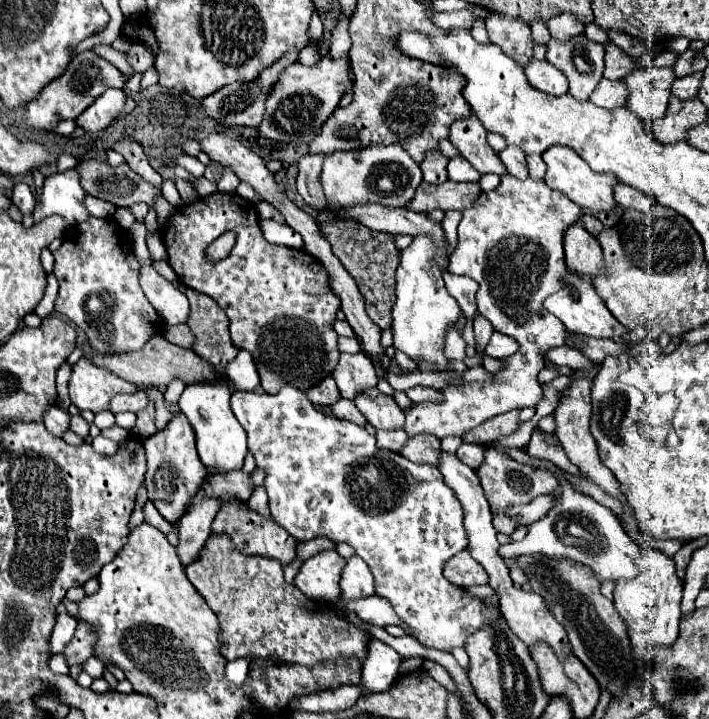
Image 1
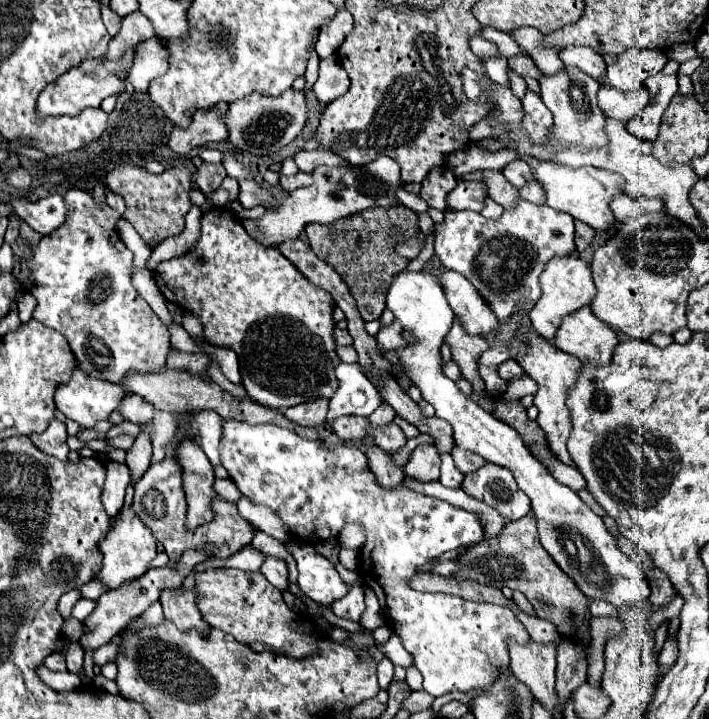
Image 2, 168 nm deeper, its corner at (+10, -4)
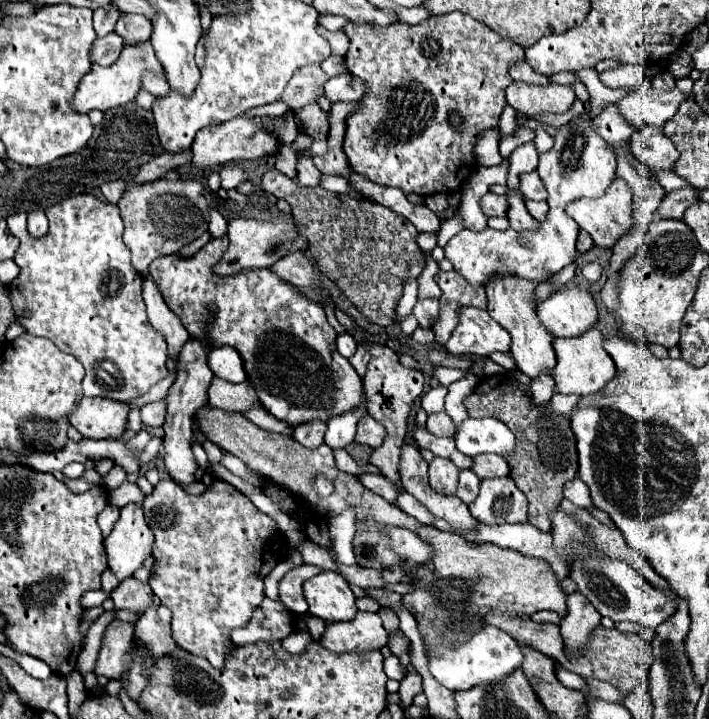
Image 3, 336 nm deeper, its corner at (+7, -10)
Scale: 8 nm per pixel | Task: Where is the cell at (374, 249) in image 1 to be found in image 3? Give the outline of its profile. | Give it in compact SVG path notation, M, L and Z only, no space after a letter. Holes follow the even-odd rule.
M277 169L263 175L261 187L271 195L289 201L321 273L339 285L343 295L369 323L381 327L391 325L397 301L403 295L405 279L419 277L425 269L425 253L417 245L419 231L415 225L381 203L373 203L371 199L355 201L349 195L331 193L319 185L305 187Z

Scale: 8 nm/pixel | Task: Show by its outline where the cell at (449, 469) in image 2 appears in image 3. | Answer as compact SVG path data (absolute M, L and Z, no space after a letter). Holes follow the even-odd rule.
M463 469L459 471L459 485L457 485L457 491L455 491L455 497L459 497L463 503L471 503L477 493L479 493L479 479L477 475L471 471L471 469Z

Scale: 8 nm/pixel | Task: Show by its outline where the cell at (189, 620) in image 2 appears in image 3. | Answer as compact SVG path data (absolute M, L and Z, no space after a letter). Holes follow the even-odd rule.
M161 479L153 493L143 501L143 513L147 525L155 533L155 567L151 571L149 585L159 597L161 605L171 609L171 635L179 647L191 651L193 655L205 657L213 667L223 667L223 659L235 647L229 639L231 629L243 627L251 617L251 611L259 607L263 599L263 579L277 565L277 557L283 539L279 535L277 523L261 513L249 497L239 493L233 485L217 479L203 495L189 497L173 479Z

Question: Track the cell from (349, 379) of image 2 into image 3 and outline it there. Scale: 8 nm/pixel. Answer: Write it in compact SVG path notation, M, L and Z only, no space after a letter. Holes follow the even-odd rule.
M363 405L343 413L343 415L335 415L327 421L327 433L325 433L325 443L331 445L331 449L343 449L345 445L349 445L355 437L355 427L357 421L367 413L367 409Z

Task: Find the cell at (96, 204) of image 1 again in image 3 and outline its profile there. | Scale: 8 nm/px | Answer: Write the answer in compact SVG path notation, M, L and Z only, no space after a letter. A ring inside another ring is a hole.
M31 211L29 213L29 221L27 221L27 231L33 237L43 237L49 231L49 219L45 215L45 211Z

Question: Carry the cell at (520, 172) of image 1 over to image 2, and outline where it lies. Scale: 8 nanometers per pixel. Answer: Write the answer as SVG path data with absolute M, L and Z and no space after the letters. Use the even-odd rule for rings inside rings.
M516 159L516 161L508 163L508 165L502 169L502 175L504 175L512 185L516 185L518 189L520 189L522 185L526 185L528 181L534 181L534 179L536 179L534 173L532 173L532 169L528 167L528 163L522 161L522 159Z

